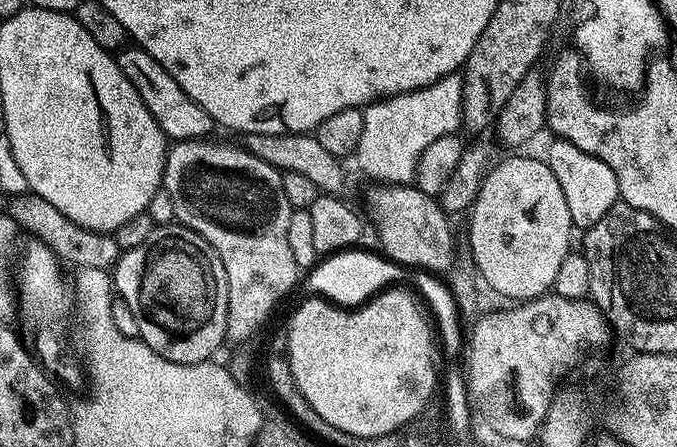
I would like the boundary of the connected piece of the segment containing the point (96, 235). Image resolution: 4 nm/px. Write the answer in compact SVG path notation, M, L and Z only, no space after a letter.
M29 192L13 195L9 202L6 212L16 222L17 227L23 231L25 229L28 232L27 235L50 246L52 252L63 263L67 265L70 263L76 268L106 270L113 267L119 260L121 250L117 246L115 235L80 227L66 218L60 210L55 209L50 202Z

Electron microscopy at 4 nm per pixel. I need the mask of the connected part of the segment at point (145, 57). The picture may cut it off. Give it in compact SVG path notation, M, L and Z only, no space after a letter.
M125 46L115 53L116 65L122 74L126 74L126 82L138 90L138 98L146 102L146 110L154 114L154 122L163 130L169 141L179 142L181 140L202 140L209 135L208 132L214 128L214 121L156 59L139 46Z

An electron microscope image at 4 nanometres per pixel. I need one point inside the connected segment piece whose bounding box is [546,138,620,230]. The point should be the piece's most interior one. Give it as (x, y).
(591, 190)

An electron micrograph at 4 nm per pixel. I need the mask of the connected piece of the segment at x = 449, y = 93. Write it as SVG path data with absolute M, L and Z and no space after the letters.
M453 74L413 92L386 96L364 108L362 139L354 153L354 161L380 184L411 185L416 179L418 160L432 142L451 136L459 129L463 118L464 81Z

